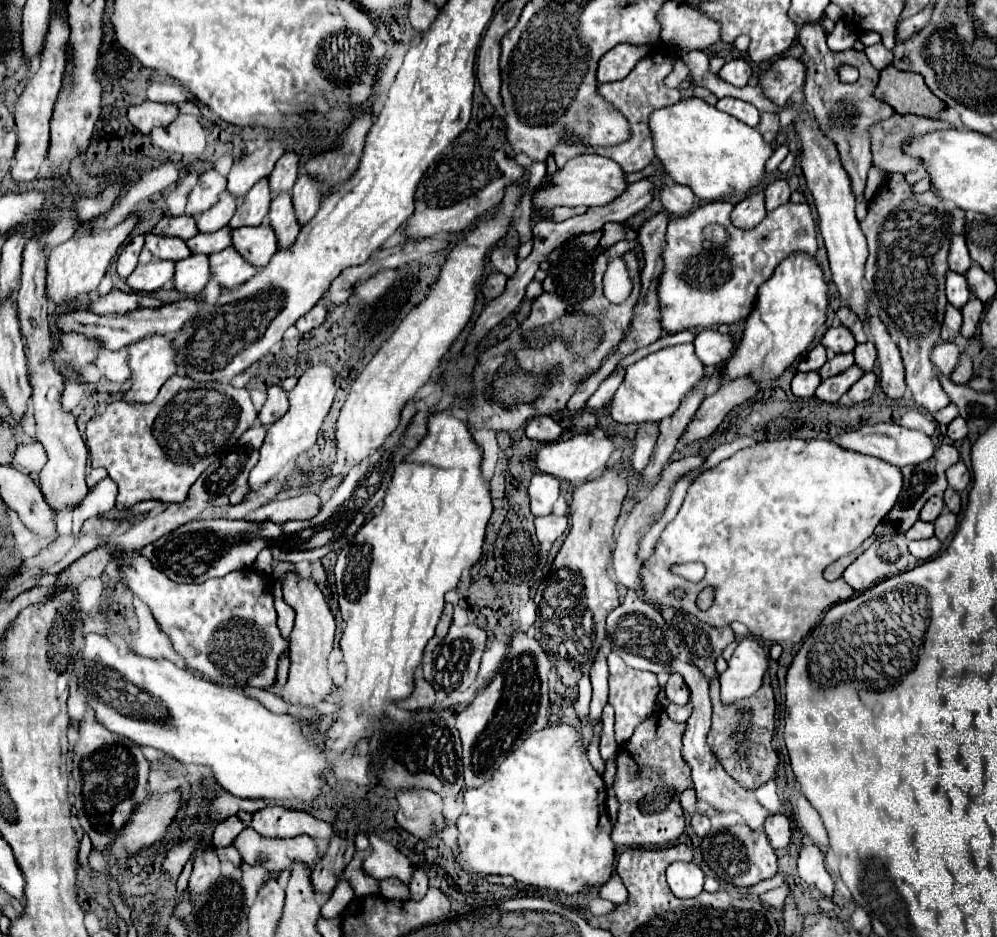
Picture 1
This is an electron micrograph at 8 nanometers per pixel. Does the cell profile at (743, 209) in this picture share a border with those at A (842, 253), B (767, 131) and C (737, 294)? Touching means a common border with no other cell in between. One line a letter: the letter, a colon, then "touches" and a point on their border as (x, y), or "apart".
A: apart
B: apart
C: touches (741, 227)

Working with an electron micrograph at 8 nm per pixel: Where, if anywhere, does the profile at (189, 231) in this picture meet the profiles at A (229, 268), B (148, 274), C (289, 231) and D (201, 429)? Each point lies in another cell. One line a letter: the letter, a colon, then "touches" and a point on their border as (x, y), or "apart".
A: apart
B: apart
C: apart
D: apart

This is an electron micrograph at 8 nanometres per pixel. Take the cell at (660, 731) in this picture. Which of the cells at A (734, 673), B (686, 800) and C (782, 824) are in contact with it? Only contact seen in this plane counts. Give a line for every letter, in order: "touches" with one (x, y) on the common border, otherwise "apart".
A: apart
B: touches (679, 797)
C: apart

